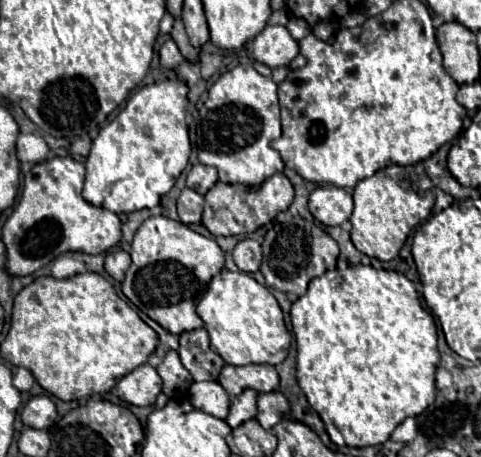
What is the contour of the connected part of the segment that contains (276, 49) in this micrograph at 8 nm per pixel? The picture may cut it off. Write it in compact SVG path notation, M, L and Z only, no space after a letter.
M266 26L254 38L254 58L268 68L288 68L290 62L298 56L300 46L290 36L286 26Z

